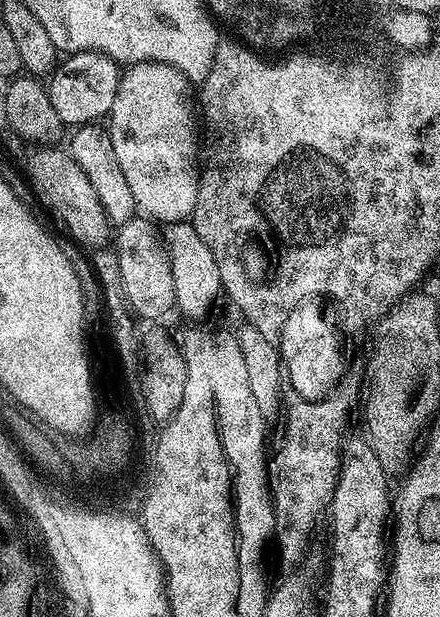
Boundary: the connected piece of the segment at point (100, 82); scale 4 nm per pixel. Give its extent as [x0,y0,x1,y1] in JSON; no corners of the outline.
[47,50,121,128]

